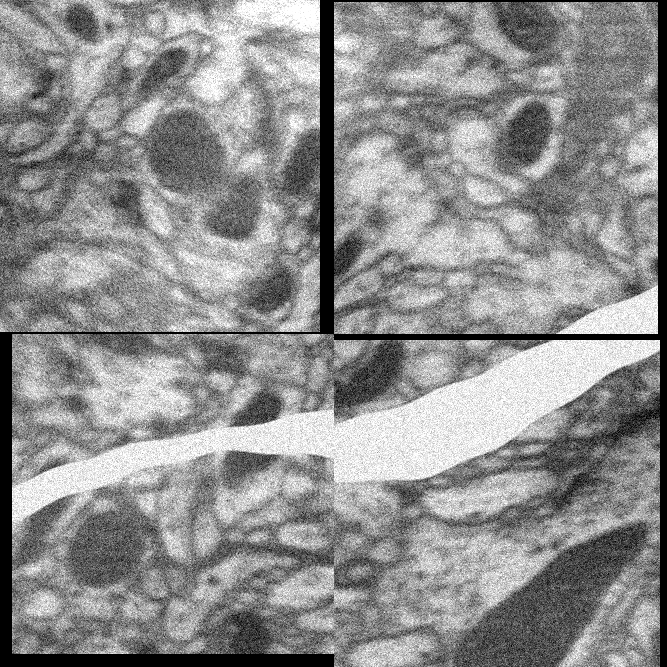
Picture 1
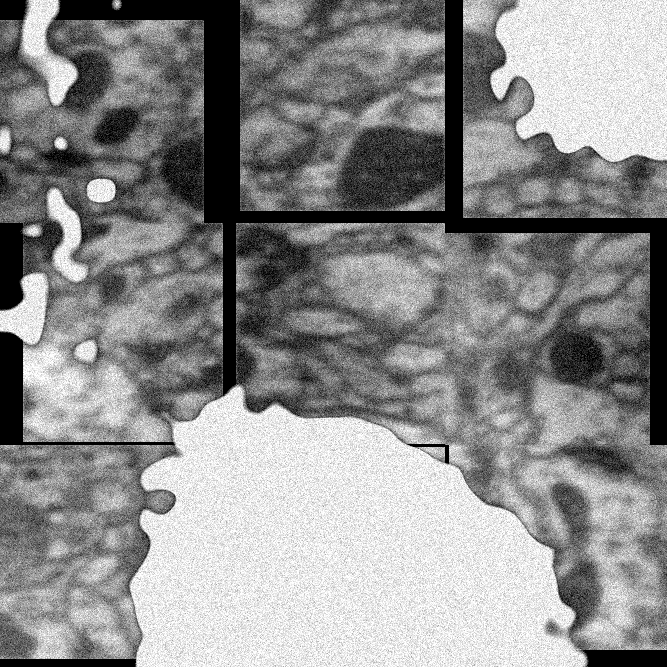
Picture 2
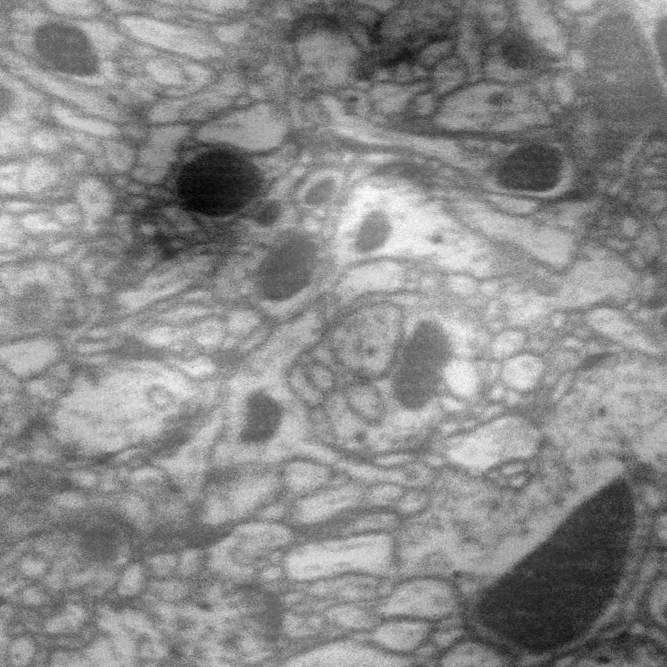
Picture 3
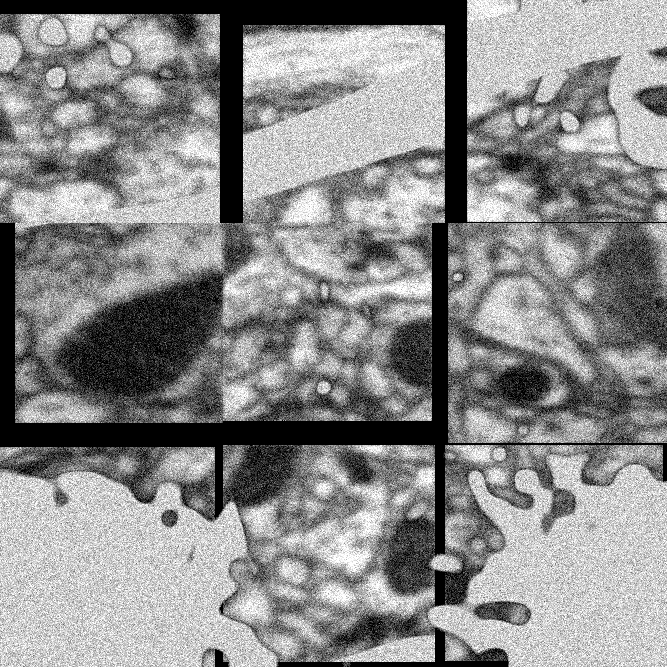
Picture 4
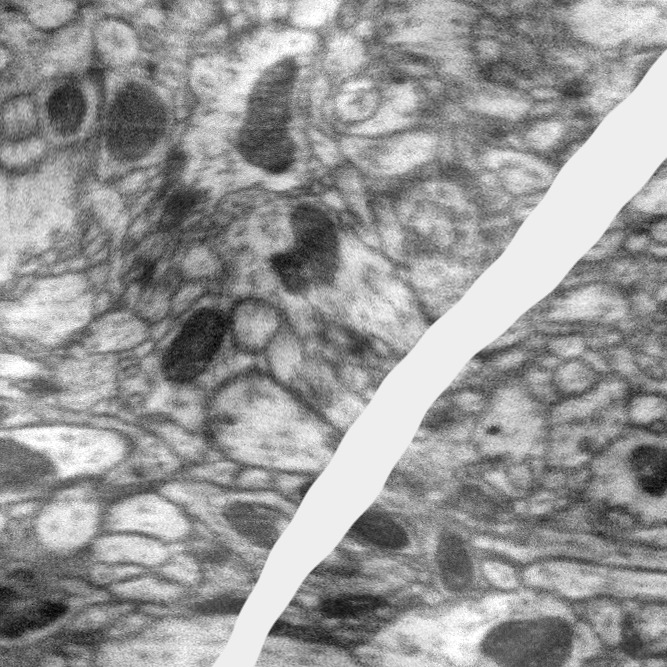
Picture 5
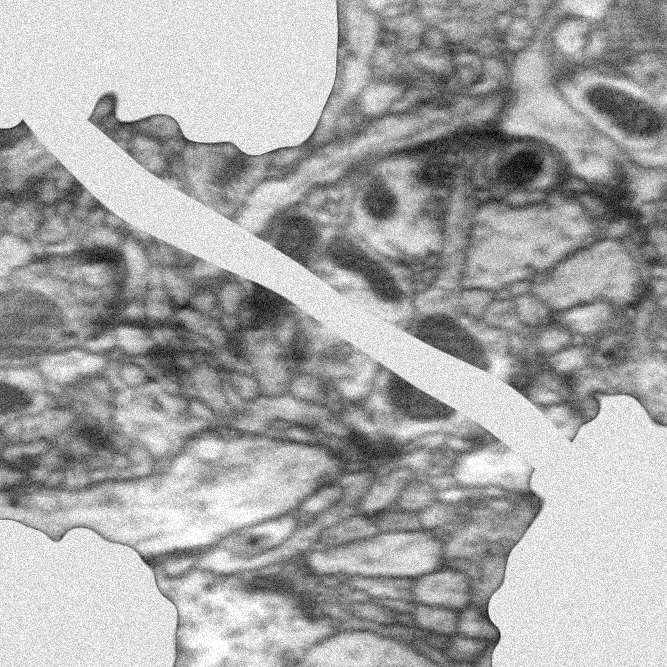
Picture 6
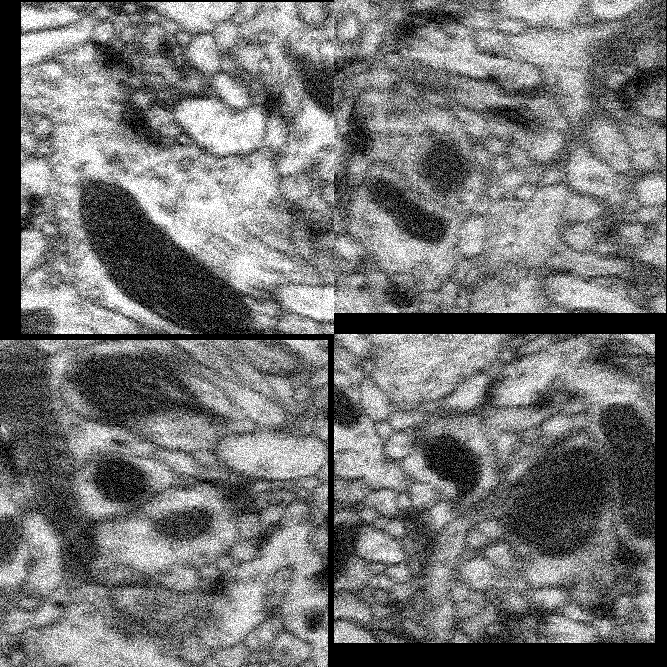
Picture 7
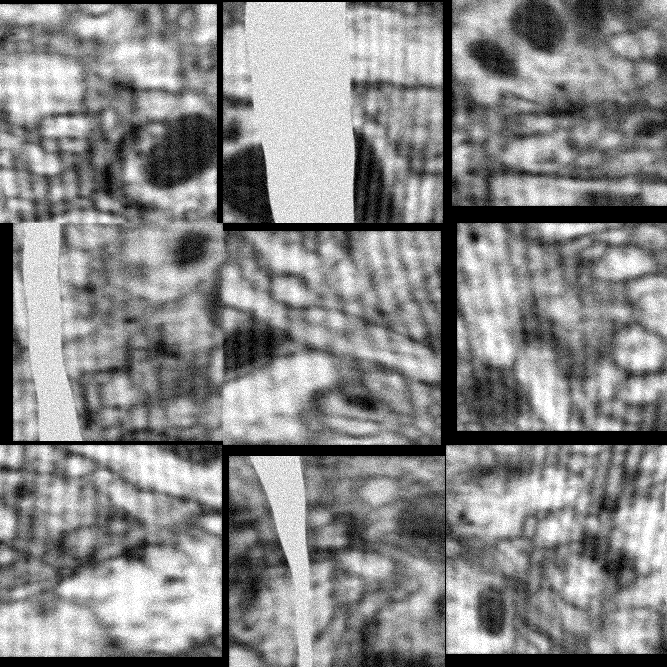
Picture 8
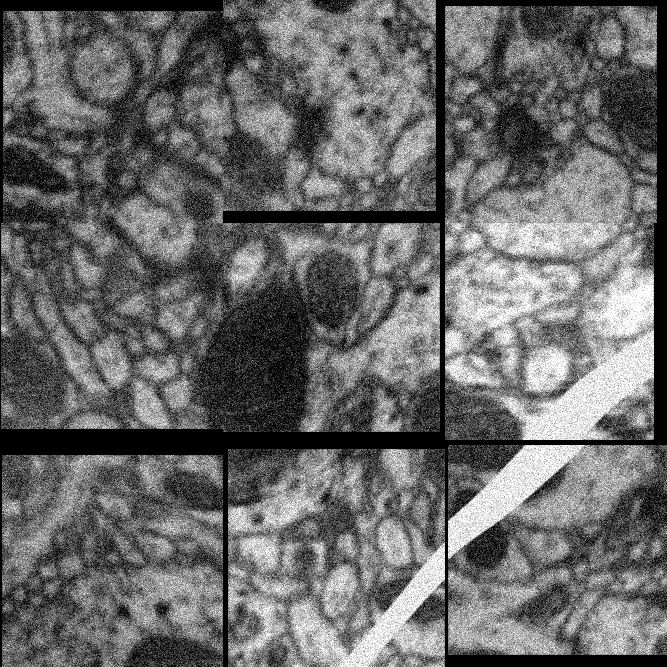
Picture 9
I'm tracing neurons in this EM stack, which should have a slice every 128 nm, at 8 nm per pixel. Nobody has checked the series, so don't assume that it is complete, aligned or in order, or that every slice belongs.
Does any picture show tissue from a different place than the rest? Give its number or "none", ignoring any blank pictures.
9

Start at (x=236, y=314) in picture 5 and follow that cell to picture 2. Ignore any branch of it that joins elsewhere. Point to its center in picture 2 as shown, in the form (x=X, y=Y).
(x=124, y=174)

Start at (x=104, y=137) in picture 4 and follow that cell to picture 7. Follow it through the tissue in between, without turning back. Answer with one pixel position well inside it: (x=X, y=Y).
(x=201, y=52)

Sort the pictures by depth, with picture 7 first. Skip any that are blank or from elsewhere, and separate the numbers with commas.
7, 1, 3, 4, 6, 8, 2, 5

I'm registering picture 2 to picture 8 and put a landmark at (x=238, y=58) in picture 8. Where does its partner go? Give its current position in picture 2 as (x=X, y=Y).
(x=395, y=44)

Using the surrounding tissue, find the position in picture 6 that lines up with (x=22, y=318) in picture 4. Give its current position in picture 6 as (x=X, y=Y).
(x=445, y=580)

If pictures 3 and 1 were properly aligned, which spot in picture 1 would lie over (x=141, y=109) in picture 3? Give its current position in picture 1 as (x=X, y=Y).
(x=134, y=71)

